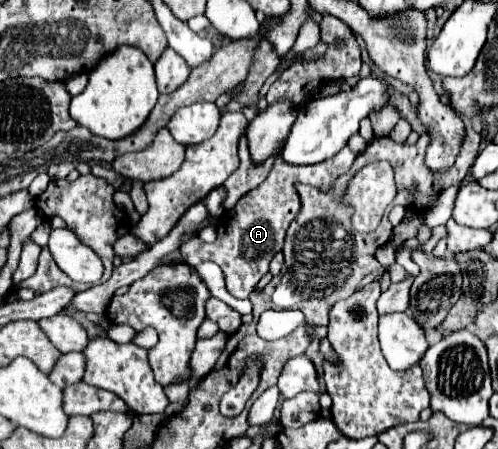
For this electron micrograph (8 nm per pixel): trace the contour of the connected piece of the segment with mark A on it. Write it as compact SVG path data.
M347 146L333 158L313 164L313 166L293 166L293 164L285 162L281 156L277 156L273 162L273 170L265 178L265 182L261 186L253 188L251 192L247 192L237 202L235 208L227 210L219 218L217 240L213 244L205 244L199 238L193 238L191 242L187 242L181 248L183 258L187 260L189 266L199 266L205 260L219 264L225 274L227 292L235 298L249 298L251 292L255 290L257 282L269 272L271 258L277 252L281 252L285 232L301 208L293 184L300 182L327 192L332 182L351 168L355 158L357 156Z

